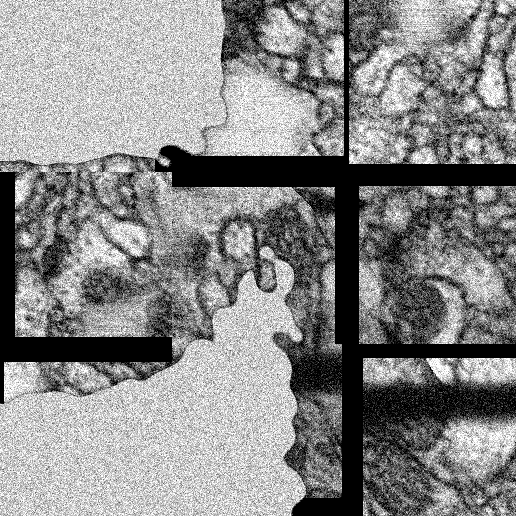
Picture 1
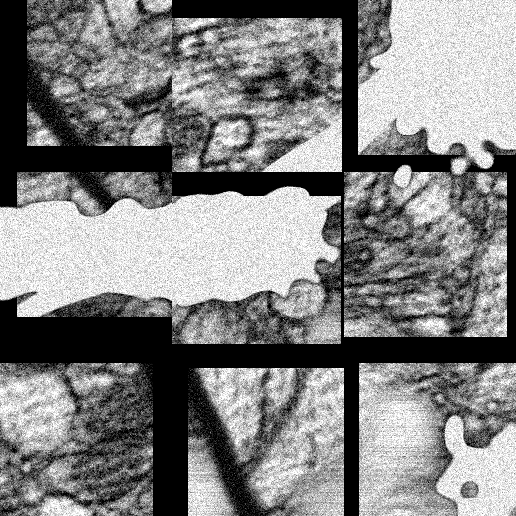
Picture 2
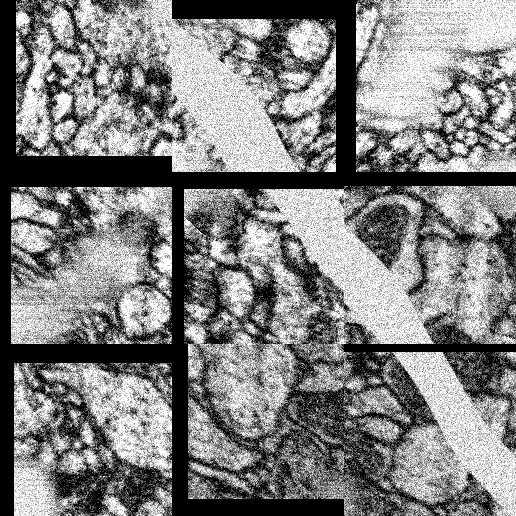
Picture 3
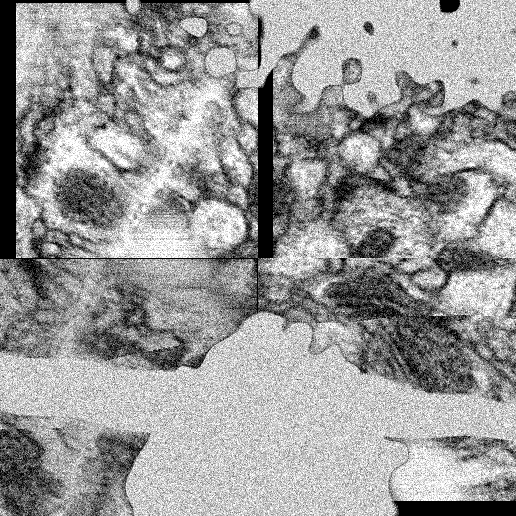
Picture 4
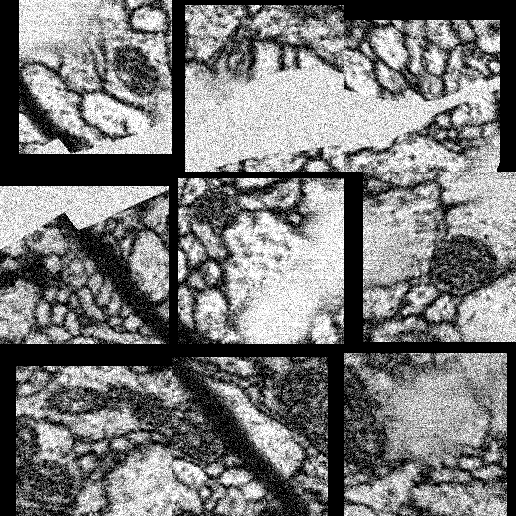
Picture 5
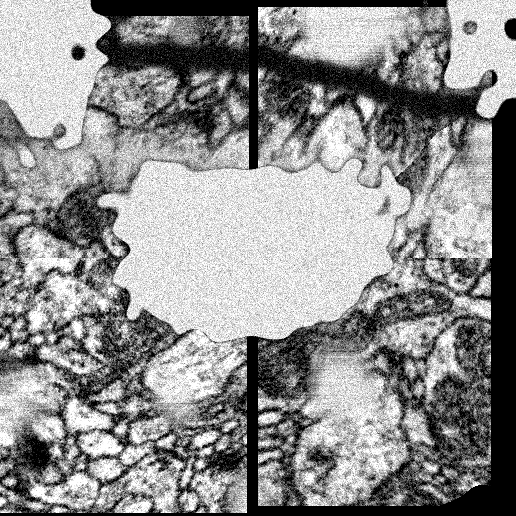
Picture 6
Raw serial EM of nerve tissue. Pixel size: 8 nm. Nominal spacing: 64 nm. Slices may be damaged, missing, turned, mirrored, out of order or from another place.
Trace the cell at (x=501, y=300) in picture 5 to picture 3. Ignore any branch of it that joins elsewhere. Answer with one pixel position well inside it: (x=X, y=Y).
(x=432, y=467)

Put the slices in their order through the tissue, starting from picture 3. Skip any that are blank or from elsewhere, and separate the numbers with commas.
3, 2, 1, 4, 6, 5

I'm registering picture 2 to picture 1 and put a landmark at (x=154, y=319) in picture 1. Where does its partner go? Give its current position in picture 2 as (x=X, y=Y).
(x=361, y=261)

